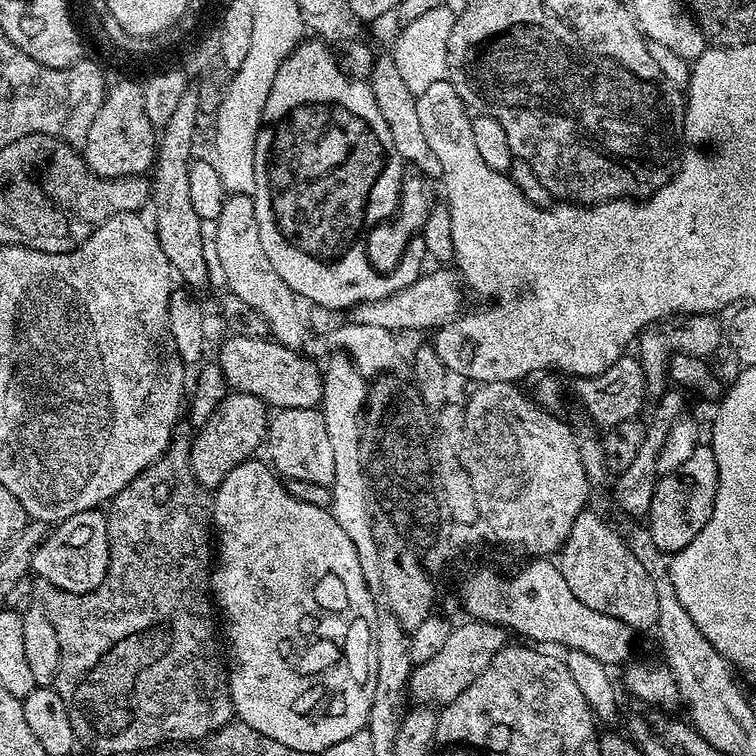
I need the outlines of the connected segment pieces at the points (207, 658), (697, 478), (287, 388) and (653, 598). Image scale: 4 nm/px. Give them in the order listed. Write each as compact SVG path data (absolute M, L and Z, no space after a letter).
M181 434L173 435L172 440L168 443L168 448L163 454L156 459L146 470L142 470L136 475L132 481L120 493L113 496L106 508L106 515L108 517L108 573L106 578L94 590L90 590L86 594L74 594L62 590L58 586L54 586L50 582L37 579L32 585L32 595L35 603L42 610L46 610L46 618L50 618L50 623L54 625L54 631L58 633L58 650L60 657L58 658L58 674L56 675L56 683L54 685L58 694L62 694L62 702L66 702L66 710L70 714L70 726L74 726L74 734L77 741L81 745L85 744L88 748L93 748L96 752L140 752L151 749L153 746L163 745L165 742L199 742L205 736L211 736L217 728L225 728L228 724L233 723L234 713L232 711L232 691L228 685L228 672L226 671L226 664L220 661L220 652L222 656L222 648L216 645L216 624L218 628L218 620L212 617L212 608L214 612L214 597L210 591L210 577L214 571L214 521L212 519L212 497L213 493L209 489L196 480L195 474L192 472L191 466L191 448L192 440L187 436L180 436Z
M697 446L694 454L690 454L690 458L686 458L676 472L663 473L657 479L646 517L646 527L650 530L650 538L654 538L654 546L665 554L675 554L690 546L698 530L702 530L710 518L717 490L718 462L710 446Z
M229 335L229 340L220 348L218 363L225 375L225 382L229 389L237 392L250 392L259 396L265 404L273 409L282 408L315 408L324 399L324 377L321 365L315 364L312 360L307 360L303 351L295 348L287 348L278 343L277 340L259 336L250 338L249 336Z
M585 510L578 514L574 526L570 528L568 541L558 553L558 563L562 578L566 578L566 586L574 590L574 598L578 602L586 602L590 610L598 610L602 614L610 614L622 622L629 624L634 630L651 629L658 618L658 590L654 590L654 582L650 574L646 574L646 566L638 562L638 558L628 549L625 537L620 536L593 510Z

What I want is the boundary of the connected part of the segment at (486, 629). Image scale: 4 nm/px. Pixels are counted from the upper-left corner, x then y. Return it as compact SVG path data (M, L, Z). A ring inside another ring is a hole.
M471 618L465 621L465 624L457 623L453 627L438 654L413 667L412 677L408 679L408 696L416 699L417 705L443 706L454 702L454 698L458 698L458 694L462 694L462 690L466 690L466 686L478 678L478 674L488 669L494 654L509 643L509 633L501 625Z

